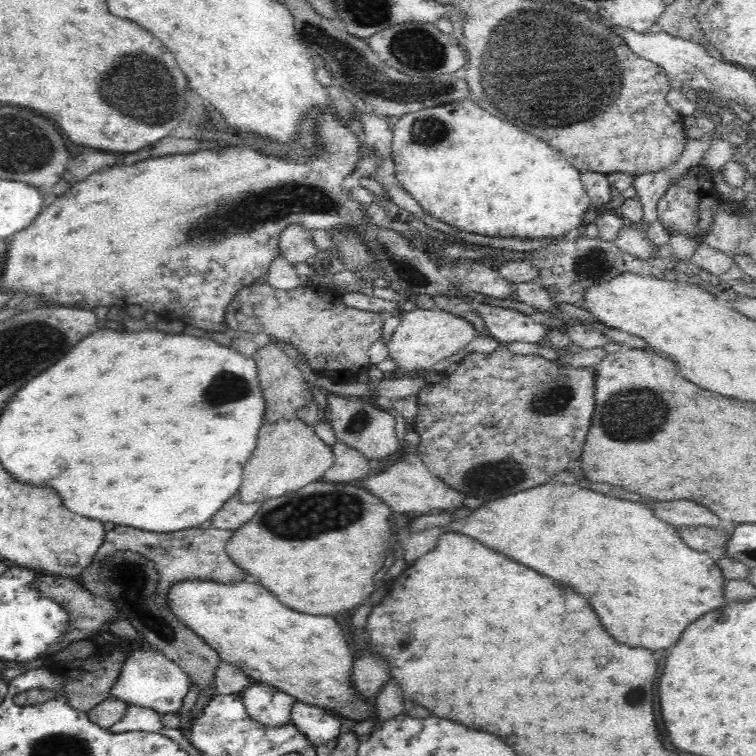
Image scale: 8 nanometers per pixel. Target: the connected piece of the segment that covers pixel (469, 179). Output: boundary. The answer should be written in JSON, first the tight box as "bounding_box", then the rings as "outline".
{"bounding_box":[392,99,592,239],"outline":[[[472,99],[454,102],[443,106],[429,107],[425,110],[420,110],[414,113],[405,114],[399,120],[393,121],[393,141],[392,141],[392,159],[398,180],[406,189],[406,192],[416,200],[421,206],[421,209],[431,216],[456,226],[459,231],[466,230],[467,233],[472,233],[489,237],[516,237],[519,239],[537,239],[537,238],[562,238],[573,235],[582,230],[584,223],[583,218],[589,207],[592,207],[591,200],[587,190],[584,188],[581,181],[581,172],[570,166],[568,160],[564,158],[564,154],[560,154],[558,150],[554,150],[552,146],[548,146],[546,142],[538,140],[536,136],[488,114],[486,110],[482,110]]]}

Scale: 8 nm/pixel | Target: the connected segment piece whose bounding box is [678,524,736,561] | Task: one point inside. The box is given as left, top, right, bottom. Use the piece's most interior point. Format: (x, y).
(713, 540)

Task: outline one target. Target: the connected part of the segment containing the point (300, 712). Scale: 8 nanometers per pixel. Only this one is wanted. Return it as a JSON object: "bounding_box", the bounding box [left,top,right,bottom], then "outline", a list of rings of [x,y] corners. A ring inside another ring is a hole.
{"bounding_box":[290,702,343,746],"outline":[[[304,702],[293,703],[290,719],[316,746],[335,740],[342,731],[343,718]]]}

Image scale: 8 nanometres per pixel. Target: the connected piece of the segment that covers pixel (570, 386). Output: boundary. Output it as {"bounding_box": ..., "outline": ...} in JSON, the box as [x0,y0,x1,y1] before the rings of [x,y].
{"bounding_box":[412,342,596,503],"outline":[[[504,342],[489,354],[468,353],[454,374],[446,374],[442,382],[428,382],[416,394],[419,409],[412,426],[420,435],[418,455],[448,486],[484,503],[547,483],[581,456],[596,408],[596,377],[595,365],[576,368],[540,355],[514,354]]]}

